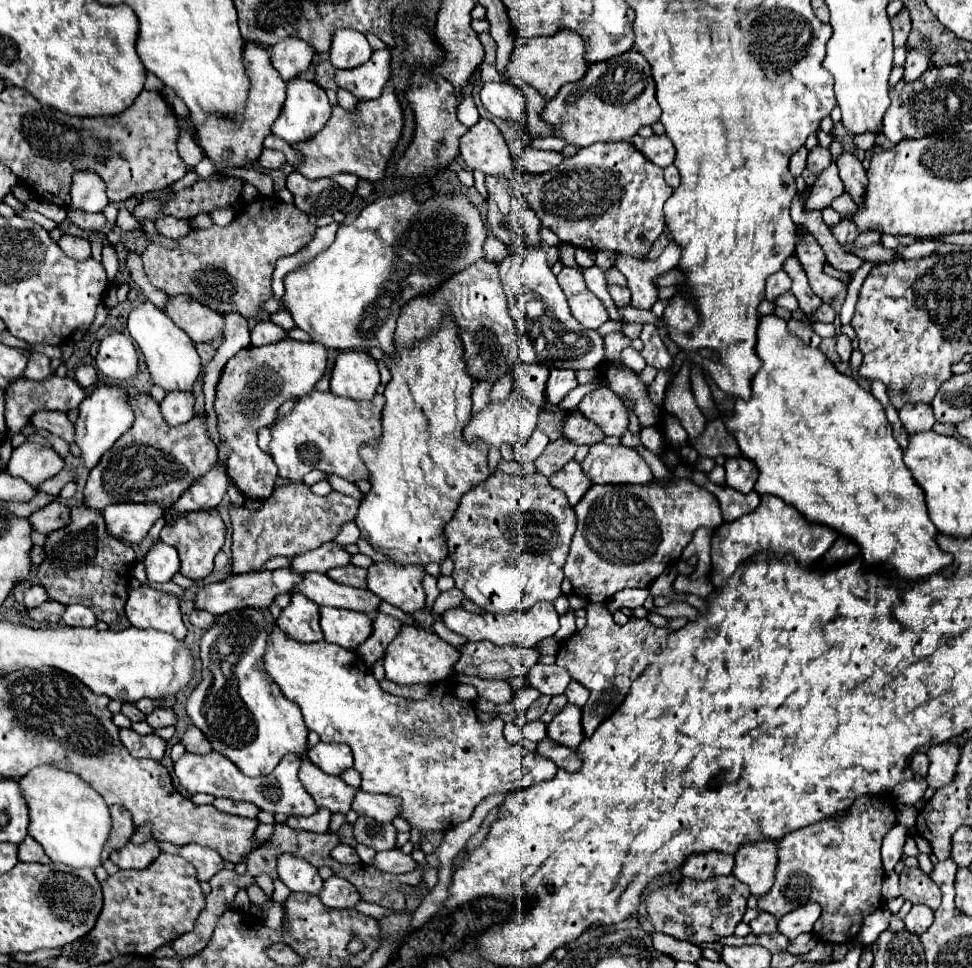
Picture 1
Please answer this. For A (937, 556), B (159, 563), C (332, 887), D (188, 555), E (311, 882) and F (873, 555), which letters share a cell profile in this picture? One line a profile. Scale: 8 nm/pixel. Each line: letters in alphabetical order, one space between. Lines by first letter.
A F
B
C
D
E

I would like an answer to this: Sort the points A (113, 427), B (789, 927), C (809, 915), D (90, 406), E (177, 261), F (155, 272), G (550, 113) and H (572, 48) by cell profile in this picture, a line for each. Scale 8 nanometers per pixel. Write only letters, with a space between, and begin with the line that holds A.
A D
B C
E F
G
H

